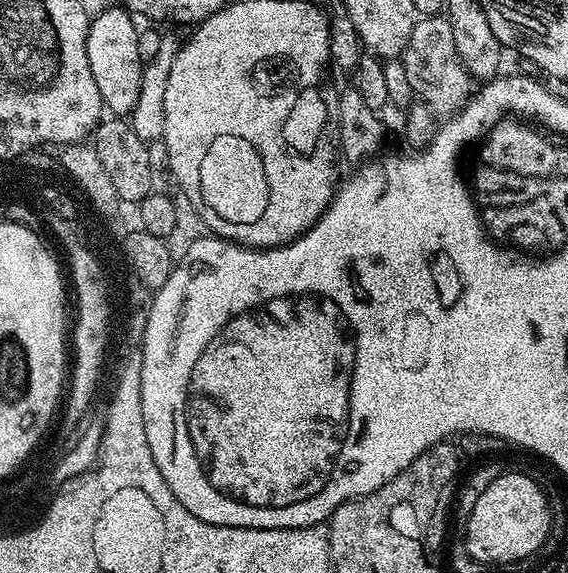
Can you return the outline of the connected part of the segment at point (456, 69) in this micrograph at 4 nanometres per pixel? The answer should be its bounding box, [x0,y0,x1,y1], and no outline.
[403,16,471,119]

